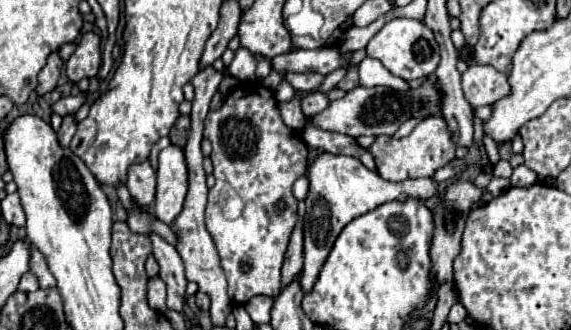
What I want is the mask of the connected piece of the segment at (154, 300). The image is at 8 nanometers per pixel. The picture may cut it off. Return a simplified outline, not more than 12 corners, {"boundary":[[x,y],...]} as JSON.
{"boundary":[[149,277],[147,299],[165,313],[167,289],[161,277]]}

